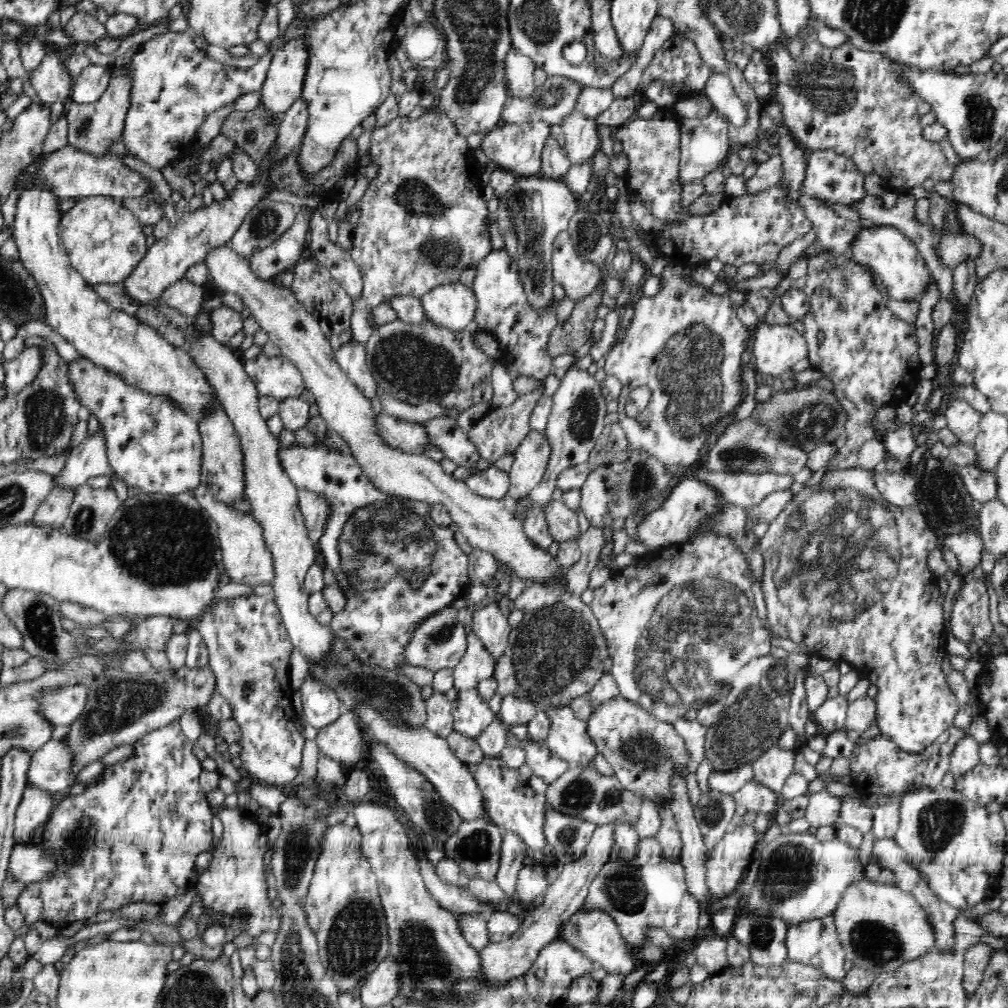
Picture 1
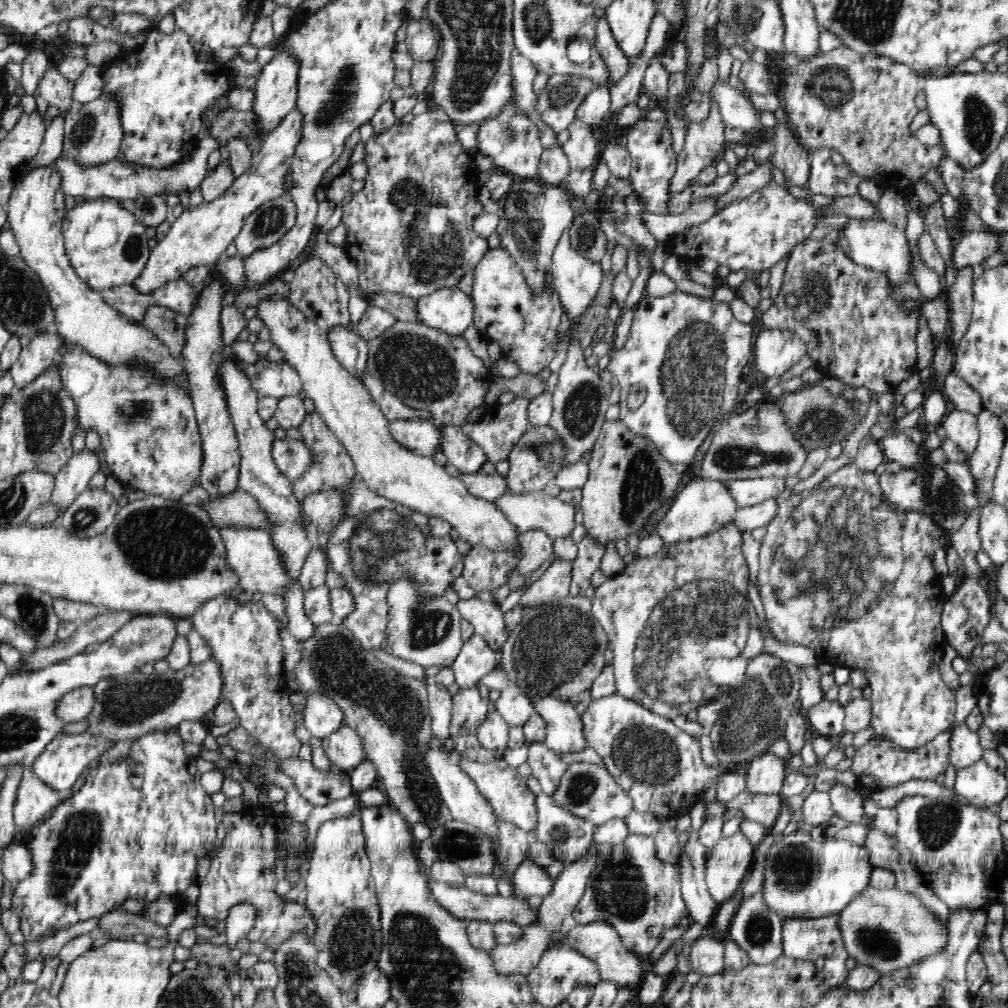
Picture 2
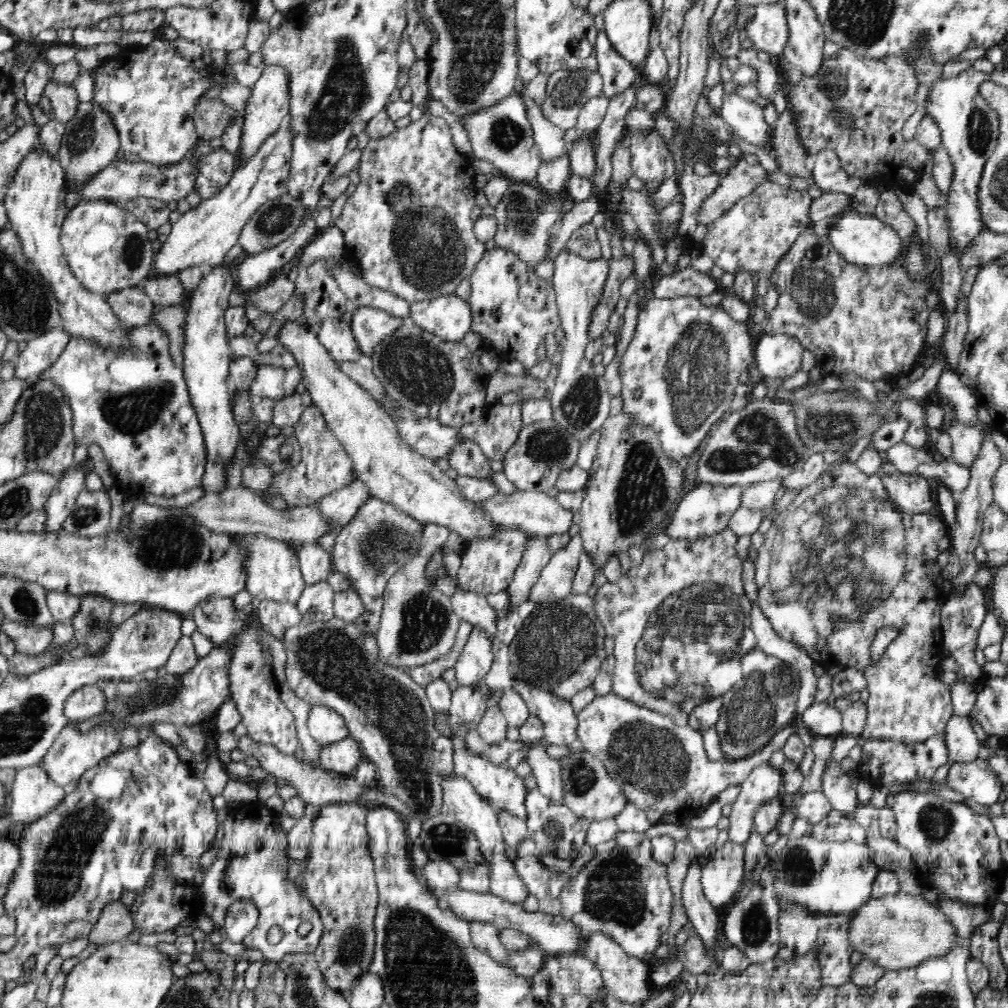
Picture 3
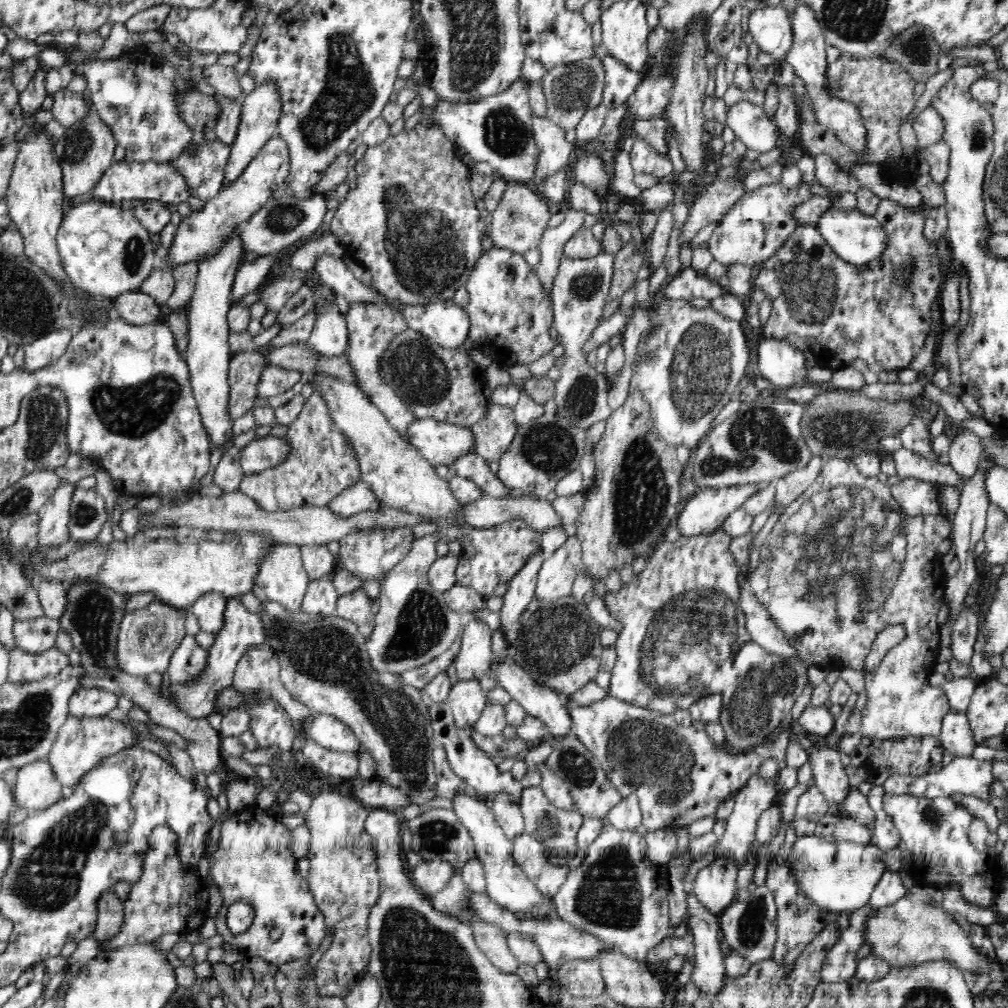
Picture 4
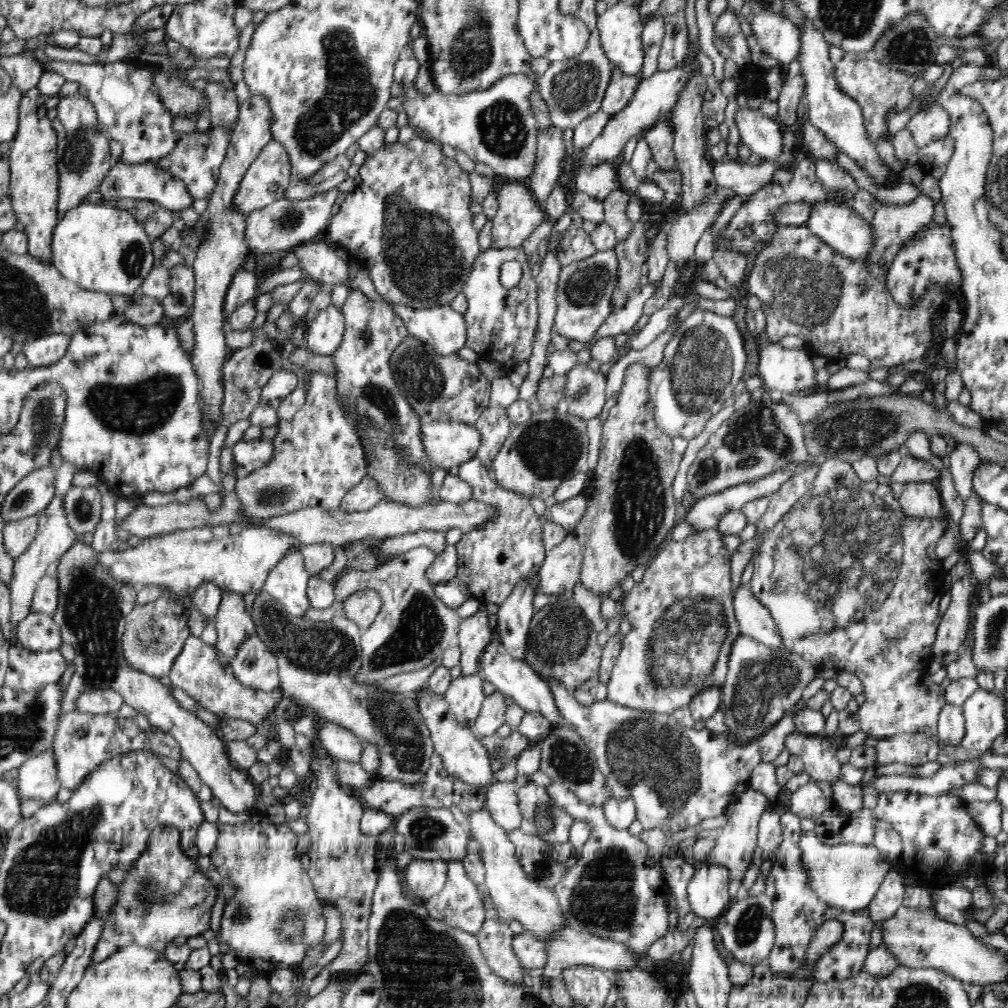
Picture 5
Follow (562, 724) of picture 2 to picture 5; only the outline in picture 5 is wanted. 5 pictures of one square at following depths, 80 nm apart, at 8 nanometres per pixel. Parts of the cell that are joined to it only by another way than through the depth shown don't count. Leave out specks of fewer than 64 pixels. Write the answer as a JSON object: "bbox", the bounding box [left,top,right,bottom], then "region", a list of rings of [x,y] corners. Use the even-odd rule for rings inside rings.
{"bbox":[480,628,565,728],"region":[[[496,628],[492,631],[490,644],[480,655],[480,672],[484,678],[491,682],[495,690],[515,699],[514,702],[521,706],[525,712],[535,712],[546,718],[550,722],[551,728],[560,724],[565,724],[564,717],[561,716],[560,709],[557,708],[553,693],[548,687],[548,683],[537,676],[537,673],[524,661],[515,659],[501,643]]]}

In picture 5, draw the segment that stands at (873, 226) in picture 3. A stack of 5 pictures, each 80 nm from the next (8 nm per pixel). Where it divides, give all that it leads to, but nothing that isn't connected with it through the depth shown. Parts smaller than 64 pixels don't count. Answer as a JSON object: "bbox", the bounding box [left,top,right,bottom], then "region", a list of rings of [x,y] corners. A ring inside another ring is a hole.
{"bbox":[805,201,876,260],"region":[[[830,201],[814,203],[805,224],[810,228],[810,232],[819,236],[826,244],[829,244],[846,259],[862,260],[862,258],[865,258],[865,255],[870,255],[872,250],[876,248],[876,233],[874,233],[872,221],[860,217],[846,203],[836,204]]]}

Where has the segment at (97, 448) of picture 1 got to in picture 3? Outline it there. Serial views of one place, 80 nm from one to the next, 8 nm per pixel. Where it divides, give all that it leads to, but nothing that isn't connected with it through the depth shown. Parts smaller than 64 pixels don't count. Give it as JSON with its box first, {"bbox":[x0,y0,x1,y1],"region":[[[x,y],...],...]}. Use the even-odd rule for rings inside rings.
{"bbox":[43,462,86,533],"region":[[[82,462],[73,464],[66,470],[66,474],[58,479],[56,488],[43,504],[43,511],[46,515],[46,529],[53,529],[54,533],[63,530],[63,521],[74,508],[77,496],[85,488],[86,473],[84,467],[80,467]]]}

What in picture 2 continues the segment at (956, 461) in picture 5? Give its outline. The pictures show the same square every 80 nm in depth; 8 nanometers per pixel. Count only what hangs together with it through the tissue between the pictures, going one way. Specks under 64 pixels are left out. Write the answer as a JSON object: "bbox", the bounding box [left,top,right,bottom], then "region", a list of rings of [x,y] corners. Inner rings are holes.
{"bbox":[941,409,979,457],"region":[[[954,409],[943,419],[944,422],[941,424],[945,428],[947,438],[955,442],[956,446],[969,457],[976,450],[975,446],[979,440],[975,415]]]}

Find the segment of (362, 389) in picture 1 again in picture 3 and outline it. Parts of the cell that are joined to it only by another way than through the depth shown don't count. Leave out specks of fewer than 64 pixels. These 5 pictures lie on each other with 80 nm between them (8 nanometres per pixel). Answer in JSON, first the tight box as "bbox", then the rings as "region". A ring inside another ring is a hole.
{"bbox":[318,318,364,363],"region":[[[325,318],[319,324],[318,338],[336,361],[358,363],[364,356],[357,338],[344,319]]]}

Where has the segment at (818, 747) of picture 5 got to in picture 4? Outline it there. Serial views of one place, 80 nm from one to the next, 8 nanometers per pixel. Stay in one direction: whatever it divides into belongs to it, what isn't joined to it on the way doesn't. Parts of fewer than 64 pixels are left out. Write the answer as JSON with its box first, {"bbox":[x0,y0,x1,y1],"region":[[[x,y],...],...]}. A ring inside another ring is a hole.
{"bbox":[808,745,850,808],"region":[[[835,745],[821,748],[812,746],[808,749],[815,786],[826,795],[832,806],[840,808],[850,788],[848,773],[841,761],[841,753]]]}

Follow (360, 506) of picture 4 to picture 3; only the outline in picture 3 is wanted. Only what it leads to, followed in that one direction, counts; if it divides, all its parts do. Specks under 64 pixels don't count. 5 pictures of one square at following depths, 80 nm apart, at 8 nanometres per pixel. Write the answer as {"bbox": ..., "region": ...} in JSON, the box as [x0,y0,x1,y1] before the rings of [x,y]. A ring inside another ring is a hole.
{"bbox":[314,479,370,554],"region":[[[357,479],[352,484],[331,492],[328,496],[322,496],[314,504],[333,526],[332,532],[319,539],[316,545],[322,546],[328,554],[332,554],[338,532],[346,524],[349,524],[358,512],[358,508],[370,498],[369,491],[368,487],[360,479]]]}

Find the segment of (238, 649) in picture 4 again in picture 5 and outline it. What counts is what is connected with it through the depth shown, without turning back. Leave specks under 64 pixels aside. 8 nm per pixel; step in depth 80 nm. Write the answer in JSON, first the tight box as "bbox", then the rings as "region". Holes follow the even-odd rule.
{"bbox":[213,592,256,666],"region":[[[222,592],[220,610],[214,617],[213,624],[218,633],[218,642],[214,644],[218,657],[225,666],[231,666],[240,644],[250,635],[256,635],[253,618],[246,611],[243,596]]]}

